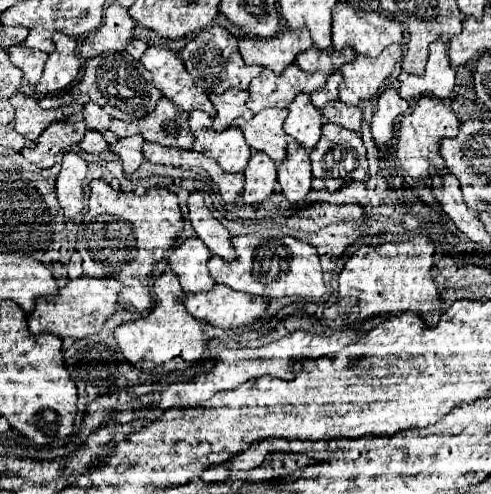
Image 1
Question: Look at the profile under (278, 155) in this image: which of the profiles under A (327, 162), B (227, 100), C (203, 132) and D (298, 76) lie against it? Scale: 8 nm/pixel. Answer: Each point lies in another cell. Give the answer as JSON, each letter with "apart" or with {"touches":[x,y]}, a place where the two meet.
{"A":"apart","B":{"touches":[239,118]},"C":{"touches":[244,137]},"D":{"touches":[271,107]}}

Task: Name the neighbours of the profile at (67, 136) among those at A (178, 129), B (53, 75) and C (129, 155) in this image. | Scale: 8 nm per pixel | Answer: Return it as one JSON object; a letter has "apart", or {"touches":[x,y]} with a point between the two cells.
{"A":"apart","B":"apart","C":"apart"}

